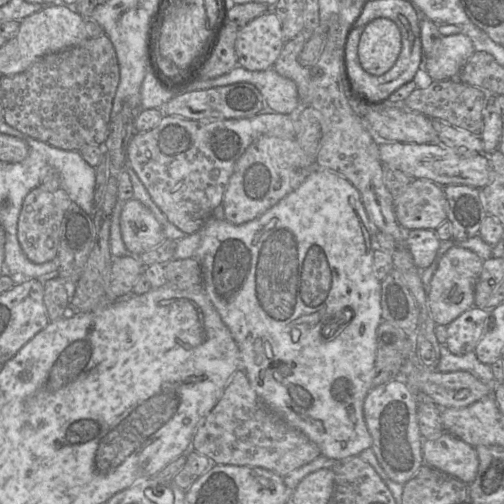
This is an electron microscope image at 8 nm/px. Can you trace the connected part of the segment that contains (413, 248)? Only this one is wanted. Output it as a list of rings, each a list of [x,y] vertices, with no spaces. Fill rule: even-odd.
[[[414,229],[409,231],[407,247],[414,264],[419,270],[431,265],[439,249],[440,242],[435,230]]]

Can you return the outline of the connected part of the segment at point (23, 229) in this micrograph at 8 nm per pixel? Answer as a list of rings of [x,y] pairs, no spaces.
[[[37,187],[31,190],[22,203],[17,222],[17,239],[26,257],[35,264],[43,264],[56,258],[60,243],[61,223],[72,201],[59,187],[50,192]]]

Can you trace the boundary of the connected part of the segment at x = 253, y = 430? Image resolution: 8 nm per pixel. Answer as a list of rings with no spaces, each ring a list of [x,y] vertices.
[[[242,368],[233,374],[217,404],[198,425],[192,438],[192,449],[206,456],[212,464],[257,466],[281,477],[311,462],[321,454],[319,447],[312,440],[289,425],[260,399]]]

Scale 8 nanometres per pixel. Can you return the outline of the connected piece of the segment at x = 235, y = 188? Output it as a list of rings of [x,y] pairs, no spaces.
[[[257,138],[238,159],[229,179],[222,200],[225,219],[235,225],[254,220],[298,188],[315,166],[315,159],[306,155],[296,139]]]

